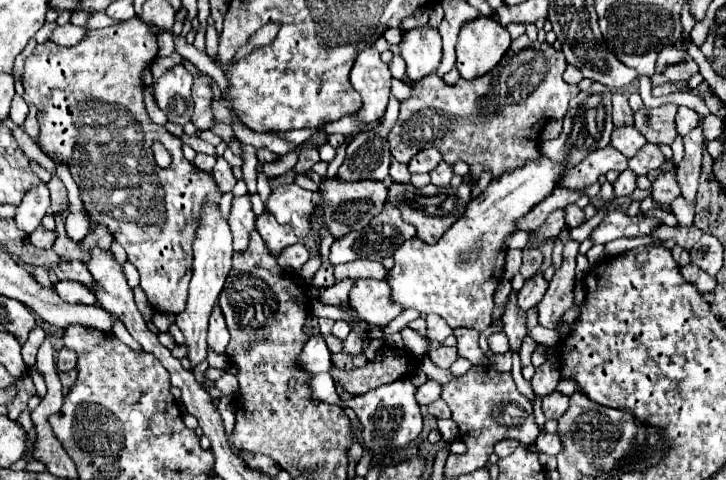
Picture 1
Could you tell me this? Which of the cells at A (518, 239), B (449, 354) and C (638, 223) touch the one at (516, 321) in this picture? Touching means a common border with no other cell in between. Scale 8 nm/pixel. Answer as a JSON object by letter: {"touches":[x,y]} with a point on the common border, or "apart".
{"A":"apart","B":"apart","C":"apart"}

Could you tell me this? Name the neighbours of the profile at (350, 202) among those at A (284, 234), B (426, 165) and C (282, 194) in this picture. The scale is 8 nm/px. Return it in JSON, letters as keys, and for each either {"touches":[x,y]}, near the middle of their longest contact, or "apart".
{"A":"apart","B":"apart","C":{"touches":[309,219]}}

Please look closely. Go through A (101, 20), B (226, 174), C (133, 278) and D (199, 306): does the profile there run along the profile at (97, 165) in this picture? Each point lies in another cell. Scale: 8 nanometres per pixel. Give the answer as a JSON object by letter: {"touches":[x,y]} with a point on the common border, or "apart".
{"A":{"touches":[106,27]},"B":{"touches":[216,183]},"C":{"touches":[137,270]},"D":{"touches":[188,291]}}

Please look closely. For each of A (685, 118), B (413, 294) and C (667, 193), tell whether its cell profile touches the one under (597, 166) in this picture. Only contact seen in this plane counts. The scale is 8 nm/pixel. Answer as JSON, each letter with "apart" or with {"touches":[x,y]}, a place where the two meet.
{"A":"apart","B":{"touches":[561,176]},"C":"apart"}

